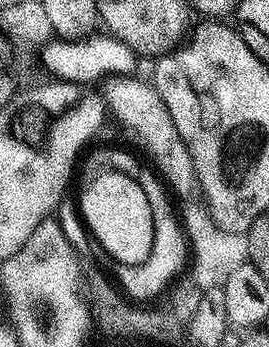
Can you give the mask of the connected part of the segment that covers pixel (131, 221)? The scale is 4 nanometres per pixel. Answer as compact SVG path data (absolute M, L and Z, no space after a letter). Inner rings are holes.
M116 173L99 175L84 186L85 189L80 193L80 213L84 216L89 231L92 232L91 240L98 242L105 254L113 261L130 265L142 263L150 255L154 243L154 219L150 211L150 203L146 203L146 191L142 191L135 177Z

